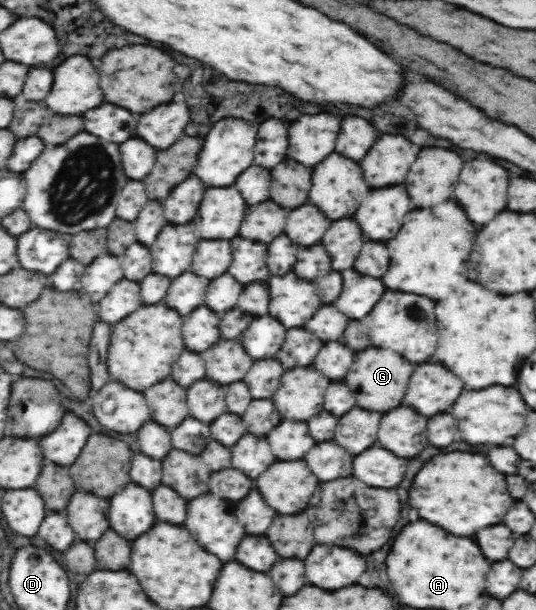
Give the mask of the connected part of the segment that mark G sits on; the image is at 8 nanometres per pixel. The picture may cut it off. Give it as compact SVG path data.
M366 349L356 355L354 365L350 367L348 375L344 377L344 383L352 389L358 407L368 411L380 411L386 413L394 407L398 407L406 395L410 375L414 371L414 365L404 361L404 357L396 355L394 351L380 351L380 349Z

